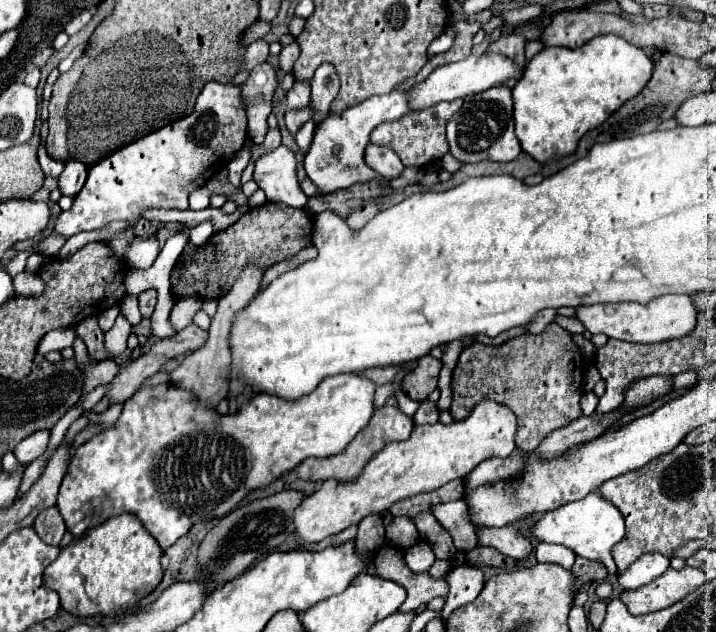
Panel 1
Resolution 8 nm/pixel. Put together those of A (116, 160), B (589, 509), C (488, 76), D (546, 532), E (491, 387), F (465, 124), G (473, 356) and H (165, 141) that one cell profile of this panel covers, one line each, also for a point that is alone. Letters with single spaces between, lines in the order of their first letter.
A H
B D
C
E G
F

